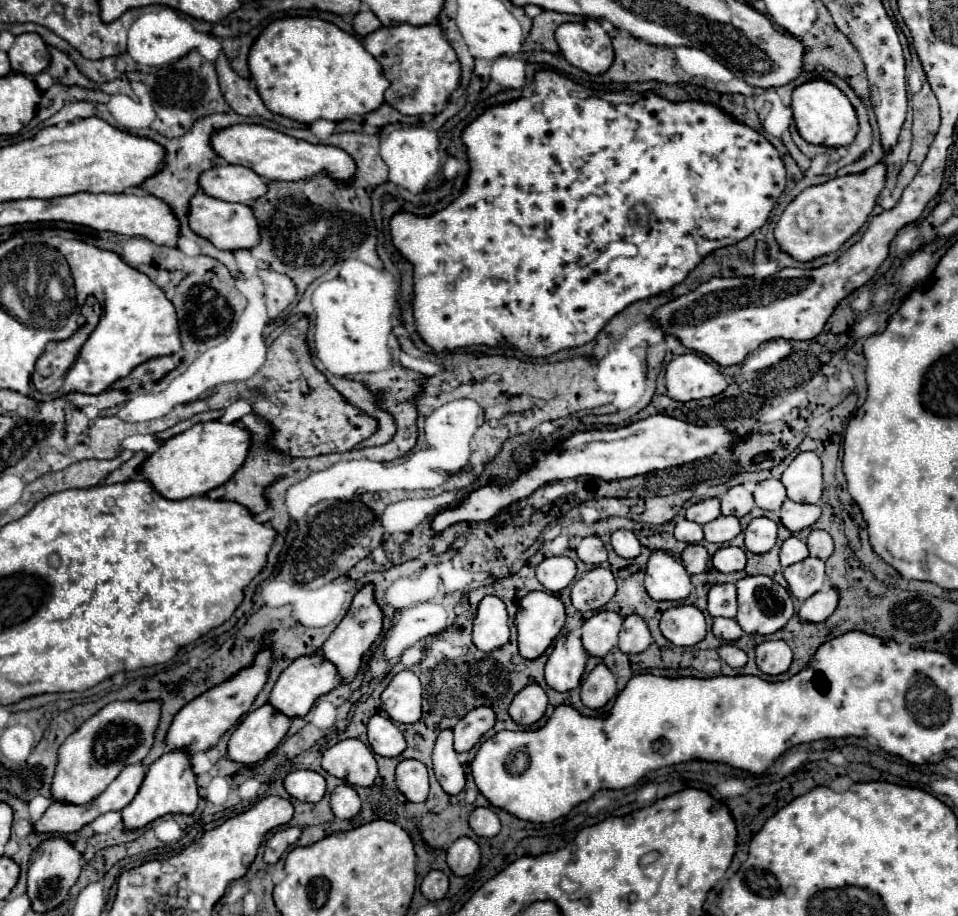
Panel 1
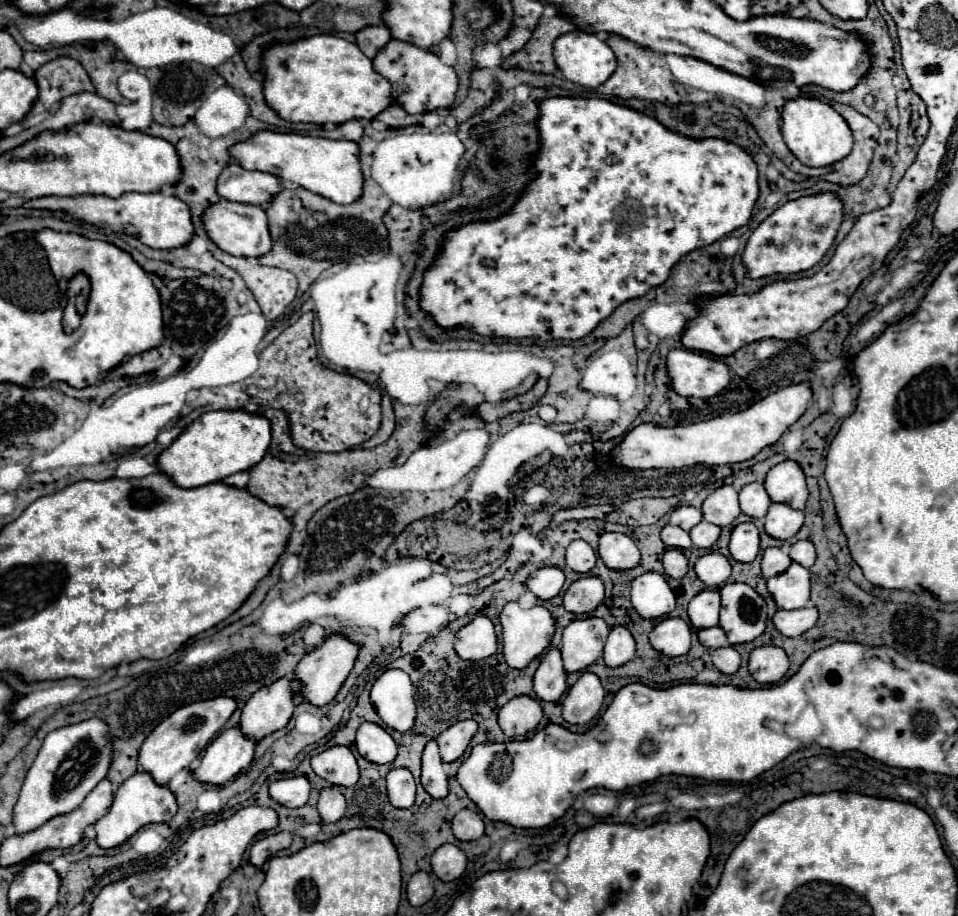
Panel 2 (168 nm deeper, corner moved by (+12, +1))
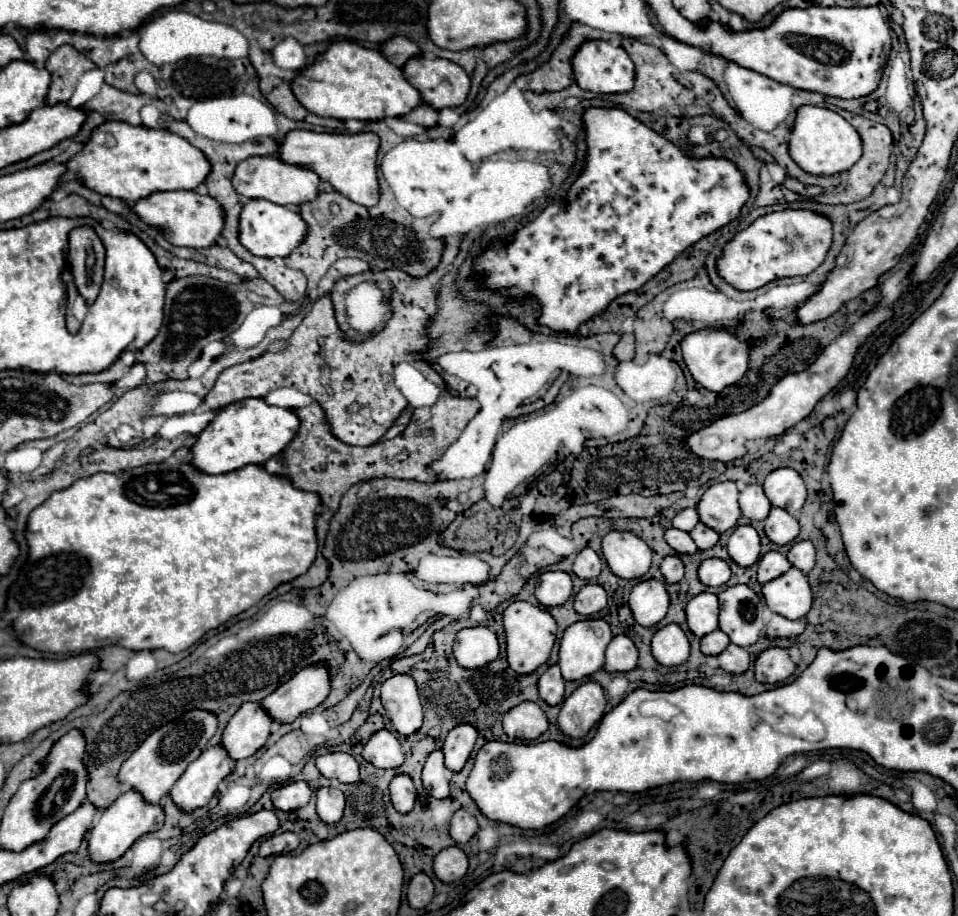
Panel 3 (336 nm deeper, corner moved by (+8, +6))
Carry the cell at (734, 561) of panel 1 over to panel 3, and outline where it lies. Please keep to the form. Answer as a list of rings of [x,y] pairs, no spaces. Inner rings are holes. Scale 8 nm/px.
[[[708,558],[700,564],[700,582],[706,586],[722,586],[730,580],[730,566],[722,558]]]

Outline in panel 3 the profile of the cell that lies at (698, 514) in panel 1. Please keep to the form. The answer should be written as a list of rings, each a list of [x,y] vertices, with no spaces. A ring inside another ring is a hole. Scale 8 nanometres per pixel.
[[[684,508],[682,512],[678,512],[672,518],[672,526],[676,526],[678,530],[684,530],[684,532],[690,532],[698,522],[700,522],[700,516],[698,516],[696,508]]]

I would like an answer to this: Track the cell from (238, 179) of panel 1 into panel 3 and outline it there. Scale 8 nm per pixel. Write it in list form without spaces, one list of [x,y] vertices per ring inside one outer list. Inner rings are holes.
[[[252,156],[252,158],[242,160],[236,166],[232,184],[234,184],[234,190],[246,198],[264,198],[280,206],[300,206],[302,202],[316,198],[320,190],[318,188],[320,178],[312,170],[284,164],[276,156]]]

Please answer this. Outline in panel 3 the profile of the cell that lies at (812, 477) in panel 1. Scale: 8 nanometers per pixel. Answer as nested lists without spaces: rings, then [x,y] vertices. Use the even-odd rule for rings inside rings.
[[[778,468],[770,472],[764,480],[764,492],[772,506],[780,506],[792,516],[798,516],[806,502],[806,484],[794,468]]]

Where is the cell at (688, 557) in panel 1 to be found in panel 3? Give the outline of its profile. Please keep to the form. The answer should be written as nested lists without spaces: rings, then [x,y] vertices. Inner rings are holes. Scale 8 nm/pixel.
[[[666,556],[660,570],[668,582],[680,582],[684,578],[684,564],[678,556]]]

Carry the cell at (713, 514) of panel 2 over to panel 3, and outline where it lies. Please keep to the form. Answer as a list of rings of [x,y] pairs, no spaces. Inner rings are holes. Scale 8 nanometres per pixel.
[[[720,482],[710,486],[698,502],[698,514],[700,522],[714,528],[716,532],[734,528],[738,518],[742,516],[736,482]]]

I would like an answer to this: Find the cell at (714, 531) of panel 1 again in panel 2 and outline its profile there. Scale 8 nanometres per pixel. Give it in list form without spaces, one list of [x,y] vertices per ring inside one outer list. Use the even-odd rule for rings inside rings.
[[[700,521],[690,531],[690,539],[692,539],[694,547],[698,547],[698,549],[710,549],[716,543],[718,535],[720,535],[720,527],[718,525],[712,525],[708,521]]]

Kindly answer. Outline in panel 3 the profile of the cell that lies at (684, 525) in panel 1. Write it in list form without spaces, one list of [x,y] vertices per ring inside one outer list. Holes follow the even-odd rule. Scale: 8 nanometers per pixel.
[[[668,528],[666,530],[666,542],[678,552],[678,554],[694,554],[698,550],[698,546],[694,544],[692,536],[684,530],[678,530],[678,528]]]

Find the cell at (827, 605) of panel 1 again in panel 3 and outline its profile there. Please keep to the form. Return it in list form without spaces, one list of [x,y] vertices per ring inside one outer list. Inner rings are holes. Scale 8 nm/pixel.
[[[772,614],[766,628],[764,628],[764,634],[772,636],[772,638],[792,638],[792,636],[798,636],[802,634],[806,628],[806,620],[800,618],[800,620],[788,620],[780,614]]]

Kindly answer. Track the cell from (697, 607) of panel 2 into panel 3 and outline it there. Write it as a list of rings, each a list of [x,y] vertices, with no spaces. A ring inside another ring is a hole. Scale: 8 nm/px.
[[[702,592],[694,596],[686,606],[688,628],[698,636],[706,636],[718,628],[718,596],[712,592]]]

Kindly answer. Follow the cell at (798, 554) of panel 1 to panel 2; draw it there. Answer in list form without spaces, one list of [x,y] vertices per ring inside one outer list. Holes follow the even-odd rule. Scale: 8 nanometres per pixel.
[[[770,547],[762,555],[762,575],[768,579],[772,575],[780,575],[790,567],[792,559],[778,547]]]

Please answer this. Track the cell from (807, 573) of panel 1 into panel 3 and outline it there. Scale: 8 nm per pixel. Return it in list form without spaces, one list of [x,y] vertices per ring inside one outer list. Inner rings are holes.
[[[794,566],[780,578],[766,582],[762,592],[768,610],[782,614],[790,620],[804,618],[812,606],[812,590],[808,578],[802,570]]]

